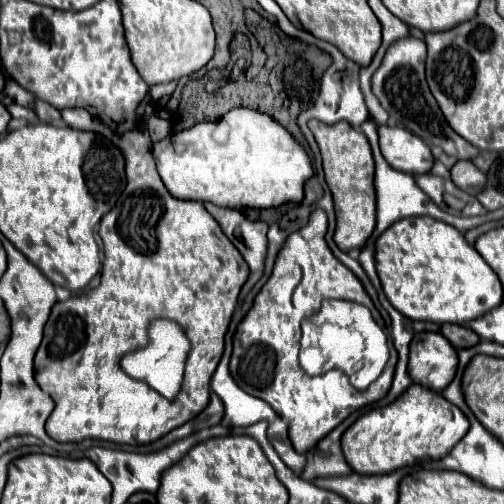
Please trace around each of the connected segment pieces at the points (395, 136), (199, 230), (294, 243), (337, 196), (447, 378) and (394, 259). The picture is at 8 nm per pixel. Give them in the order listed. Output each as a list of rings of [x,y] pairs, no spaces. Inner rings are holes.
[[[378,125],[378,137],[380,151],[394,169],[412,175],[430,171],[434,159],[428,145],[408,129]]]
[[[66,107],[62,109],[62,117],[70,127],[100,131],[122,145],[124,155],[128,155],[128,185],[116,201],[116,207],[100,221],[100,237],[104,243],[100,285],[82,295],[74,295],[68,301],[58,301],[44,325],[44,339],[34,357],[34,377],[40,389],[54,401],[54,411],[46,421],[46,433],[60,443],[82,439],[104,439],[130,445],[152,443],[164,437],[168,431],[194,419],[208,405],[210,377],[224,351],[224,335],[228,331],[238,293],[248,279],[248,265],[200,201],[176,199],[164,189],[164,183],[154,167],[152,143],[144,125],[124,135],[114,135],[102,121],[92,119],[86,109]],[[152,319],[170,319],[178,323],[184,327],[190,341],[182,389],[172,401],[152,391],[146,383],[128,377],[118,365],[128,351],[148,345],[148,325]]]
[[[314,209],[310,213],[308,223],[286,239],[286,243],[278,251],[274,271],[268,283],[254,297],[250,311],[236,327],[234,349],[230,357],[230,373],[234,381],[248,395],[266,401],[288,423],[288,435],[292,447],[298,453],[306,453],[308,447],[312,447],[312,443],[318,443],[352,411],[382,399],[390,389],[398,359],[394,347],[390,347],[390,357],[382,375],[364,391],[354,389],[342,371],[328,371],[320,377],[310,377],[304,375],[304,371],[300,369],[300,321],[316,313],[324,299],[356,301],[376,311],[356,275],[348,267],[344,267],[328,249],[324,241],[326,229],[326,213],[322,209]]]
[[[312,119],[308,127],[314,133],[314,139],[320,147],[326,183],[334,199],[334,211],[336,211],[334,241],[342,251],[360,249],[376,225],[376,195],[372,187],[374,161],[372,161],[372,151],[368,147],[368,139],[360,129],[354,129],[346,121],[340,121],[336,125],[324,125]]]
[[[416,333],[410,343],[408,375],[432,391],[442,391],[454,377],[456,349],[440,333]]]
[[[408,217],[388,227],[376,241],[376,271],[388,301],[408,319],[468,325],[502,303],[502,285],[488,263],[448,223]]]

